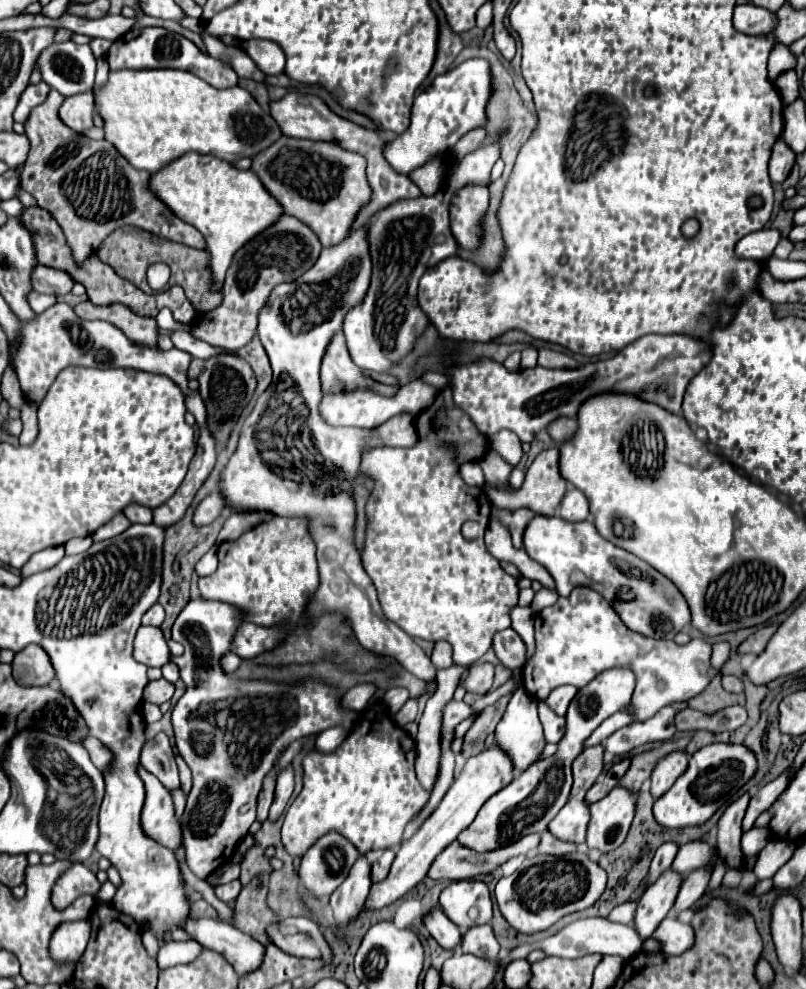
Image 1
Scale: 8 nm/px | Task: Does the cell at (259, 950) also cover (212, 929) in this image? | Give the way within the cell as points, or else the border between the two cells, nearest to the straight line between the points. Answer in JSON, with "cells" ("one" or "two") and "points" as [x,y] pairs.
{"cells":"one","points":[[238,937]]}

